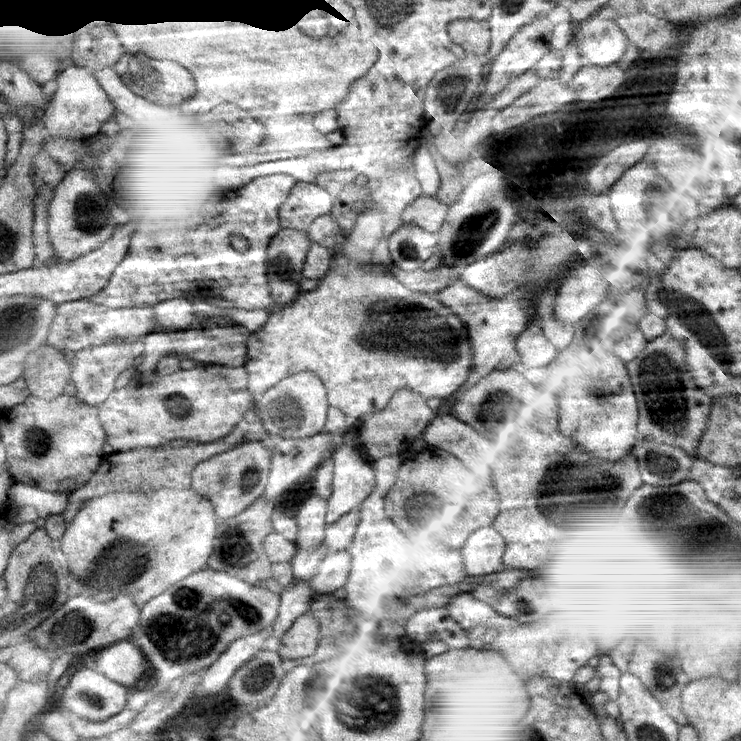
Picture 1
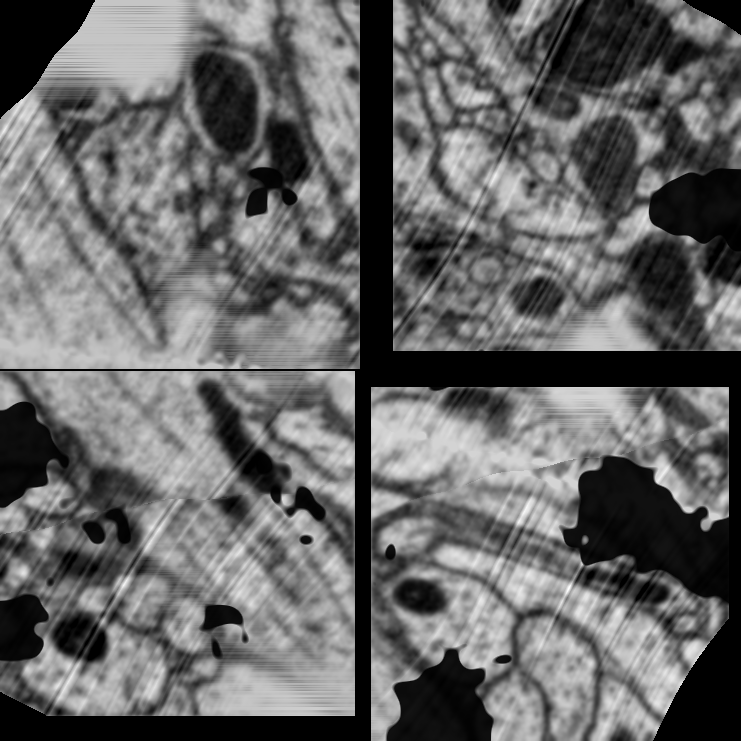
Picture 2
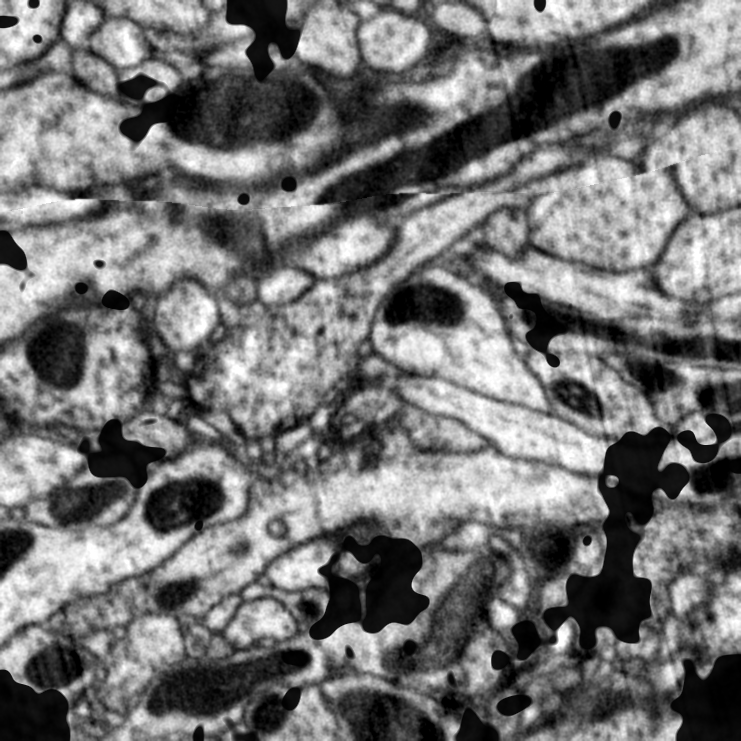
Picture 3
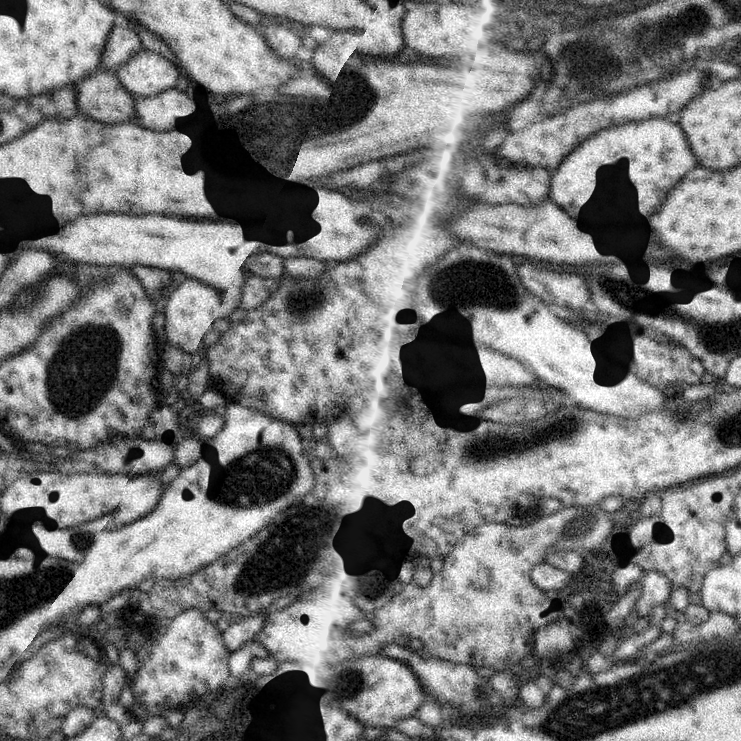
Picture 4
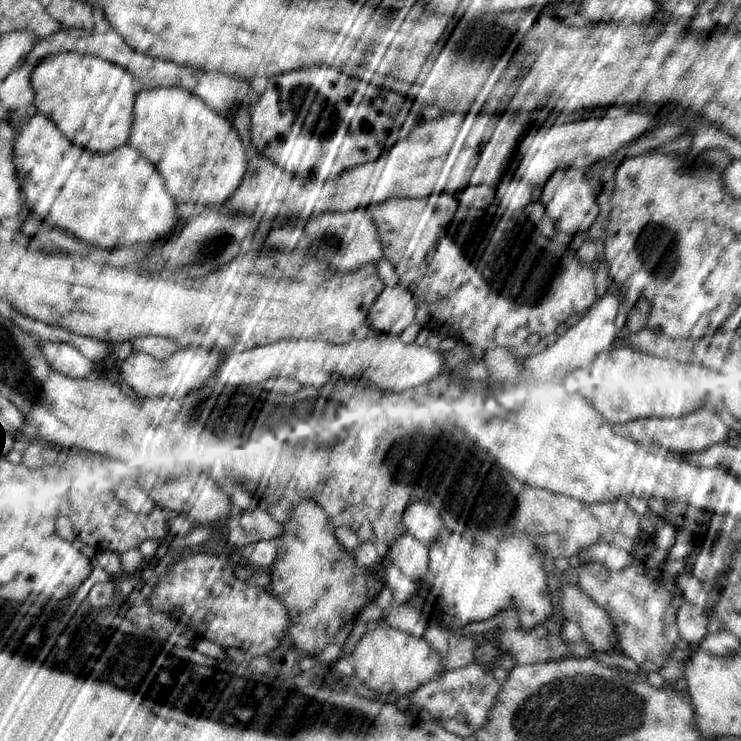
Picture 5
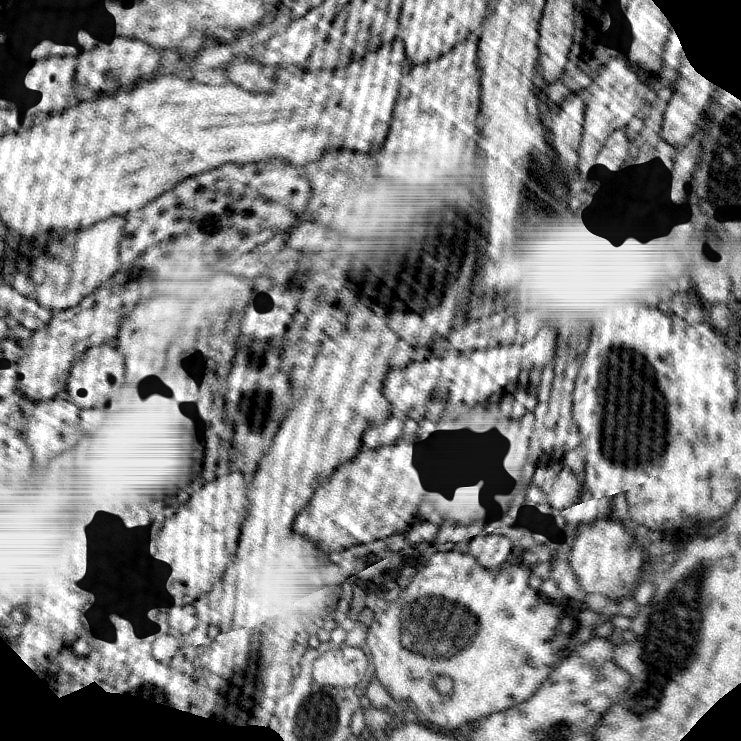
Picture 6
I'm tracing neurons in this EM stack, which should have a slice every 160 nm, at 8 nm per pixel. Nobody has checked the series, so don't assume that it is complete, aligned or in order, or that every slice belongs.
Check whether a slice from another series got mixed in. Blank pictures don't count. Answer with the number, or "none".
1

